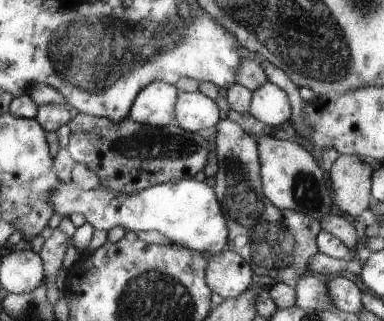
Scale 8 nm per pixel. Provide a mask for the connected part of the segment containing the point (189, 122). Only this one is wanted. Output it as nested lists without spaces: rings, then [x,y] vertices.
[[[201,92],[180,94],[176,107],[176,125],[189,132],[210,129],[220,121],[216,102]]]

